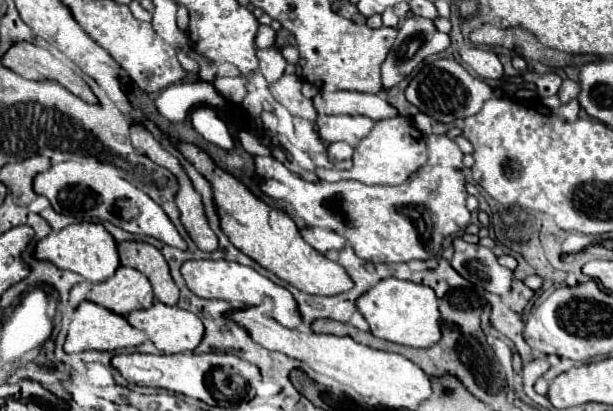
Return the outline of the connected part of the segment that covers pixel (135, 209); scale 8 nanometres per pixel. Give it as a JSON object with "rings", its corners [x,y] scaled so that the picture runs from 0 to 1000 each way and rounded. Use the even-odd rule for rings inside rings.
{"rings":[[[131,394],[85,399],[78,414],[55,428],[55,467],[65,477],[75,477],[82,487],[82,501],[95,521],[121,526],[127,535],[163,530],[170,540],[183,540],[186,550],[206,564],[248,574],[294,608],[303,603],[303,589],[294,579],[294,569],[277,545],[268,511],[248,482],[241,482],[232,462],[215,453],[209,438],[192,433],[163,404],[131,399]]]}

